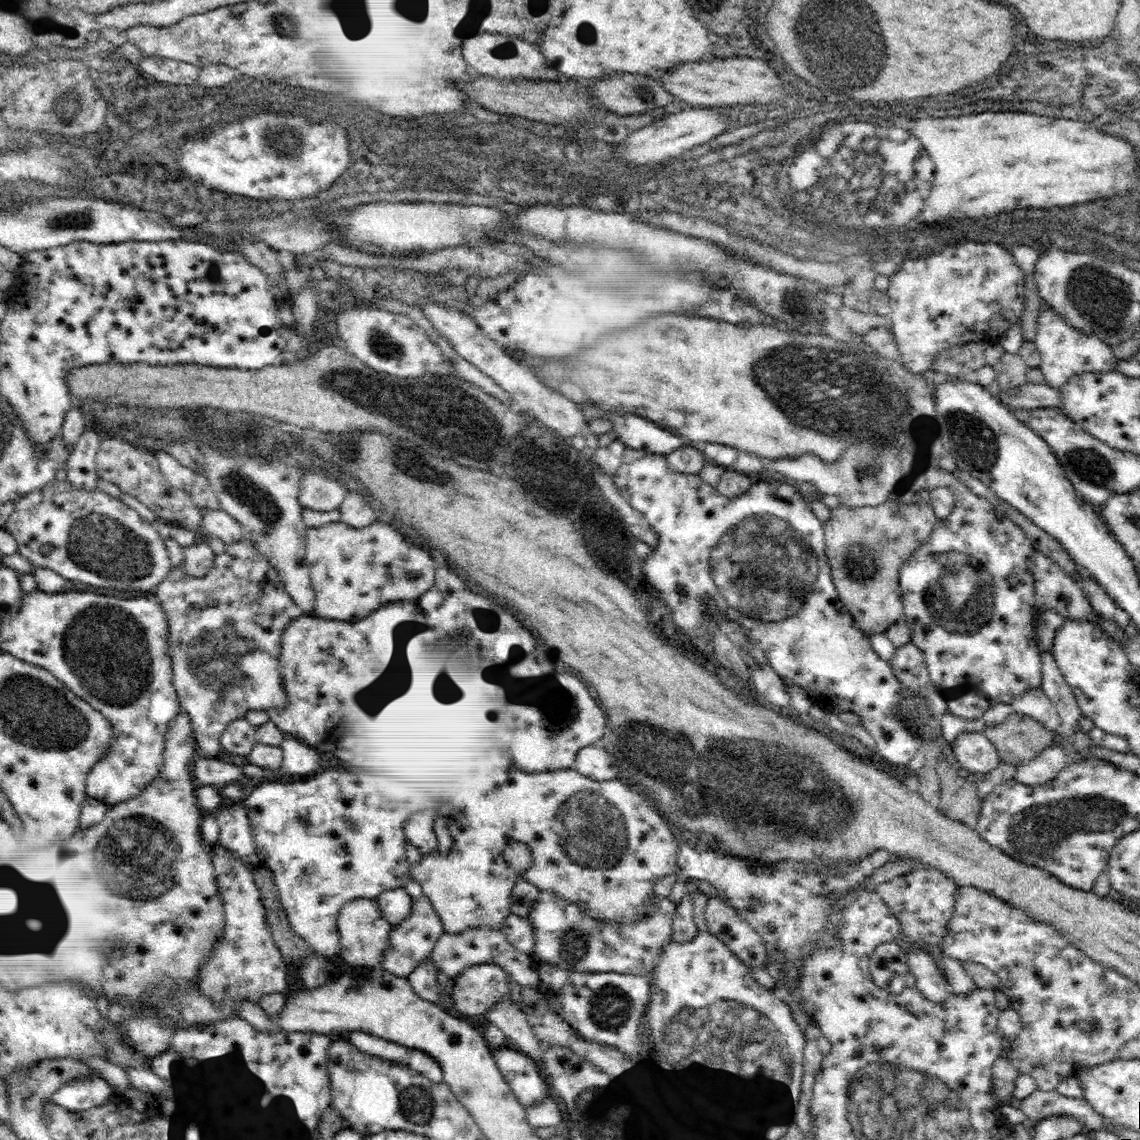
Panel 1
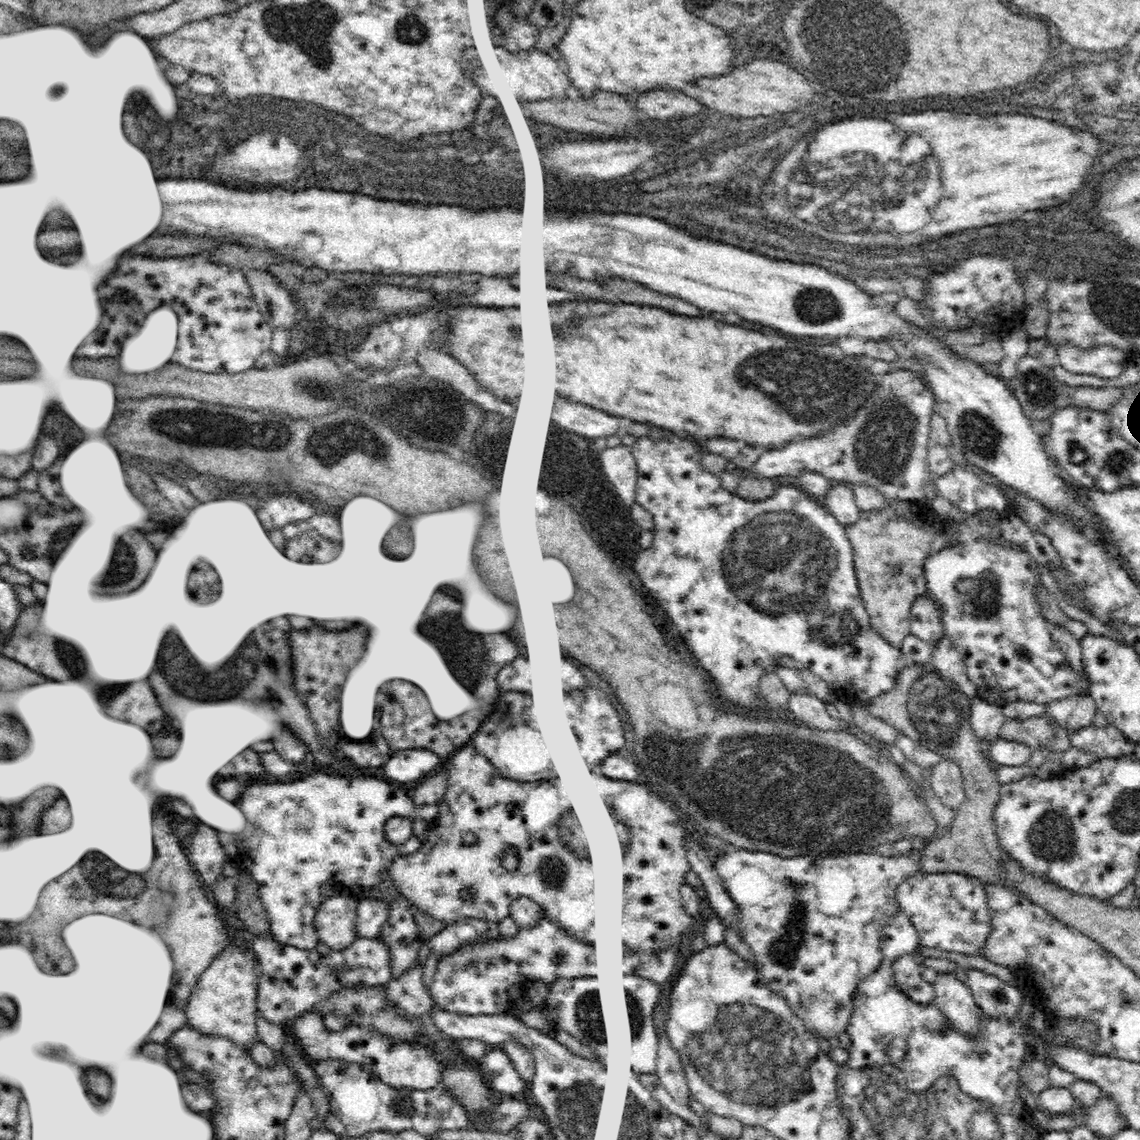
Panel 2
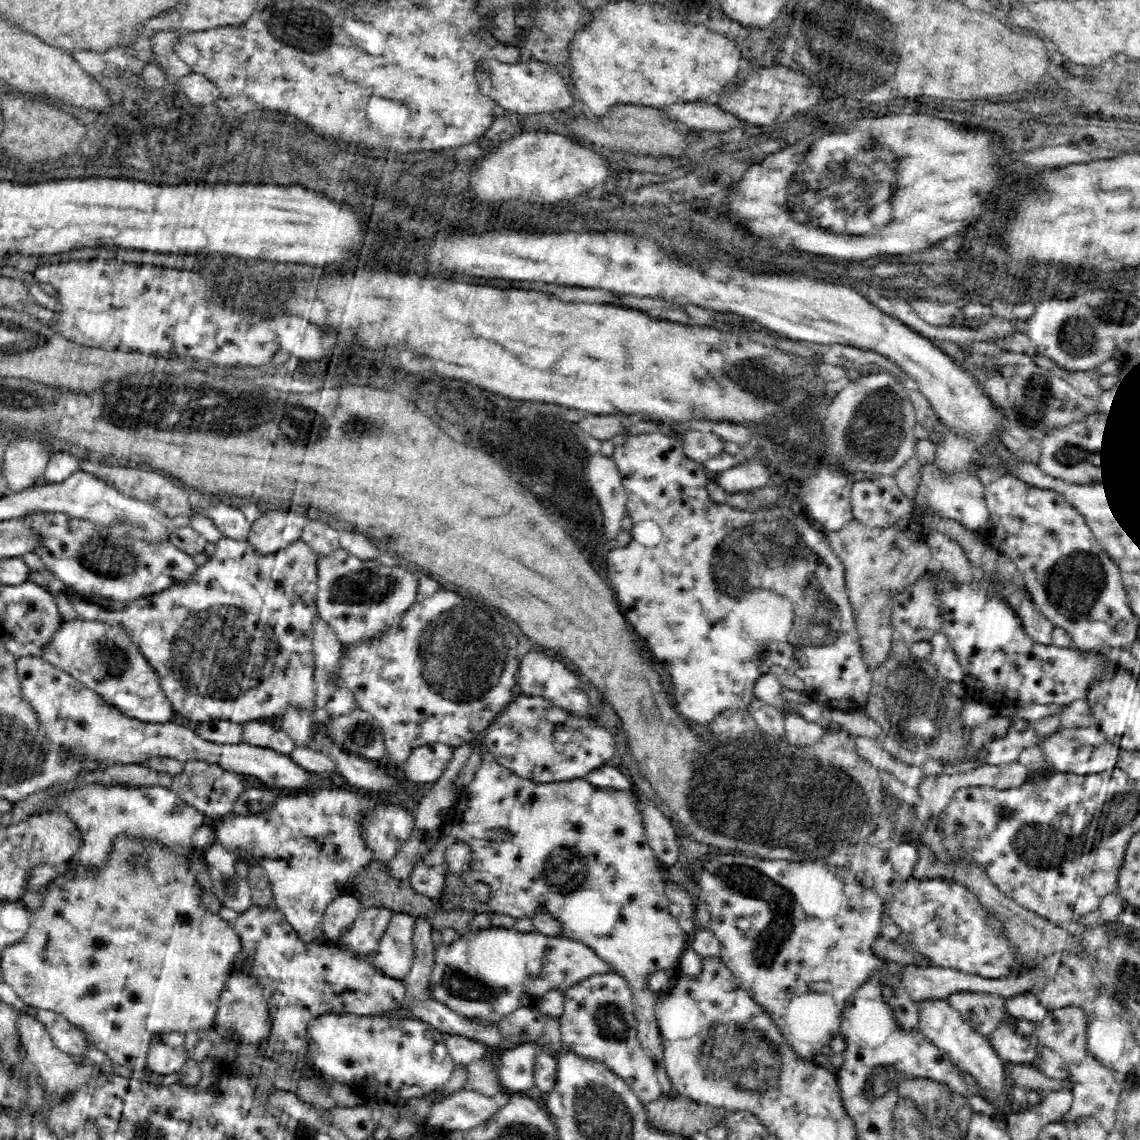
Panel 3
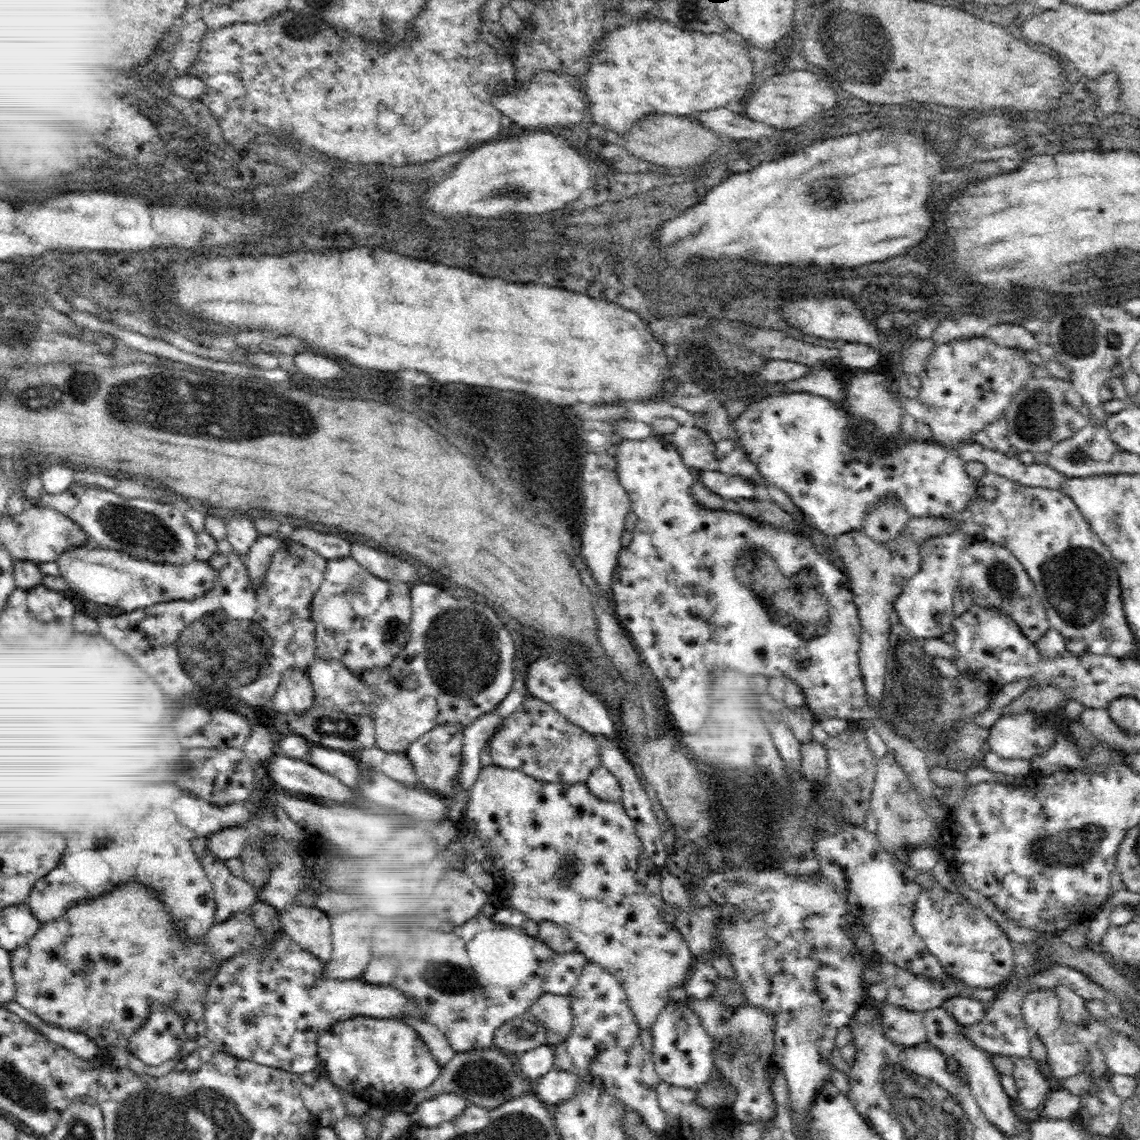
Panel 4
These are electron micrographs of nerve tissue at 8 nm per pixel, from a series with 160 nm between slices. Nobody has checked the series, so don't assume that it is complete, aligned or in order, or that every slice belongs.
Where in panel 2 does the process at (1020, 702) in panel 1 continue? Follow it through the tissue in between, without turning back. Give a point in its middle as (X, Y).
(1076, 712)

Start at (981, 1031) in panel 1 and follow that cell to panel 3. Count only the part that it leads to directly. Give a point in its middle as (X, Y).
(913, 1113)

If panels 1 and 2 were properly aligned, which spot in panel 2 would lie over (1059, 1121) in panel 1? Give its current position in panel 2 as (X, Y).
(1080, 1119)

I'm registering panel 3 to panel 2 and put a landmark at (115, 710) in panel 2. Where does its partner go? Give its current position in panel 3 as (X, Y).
(129, 708)

